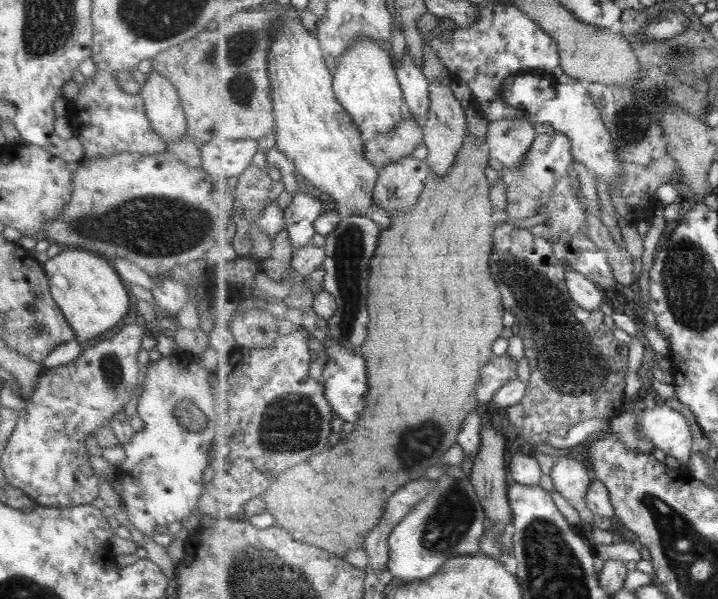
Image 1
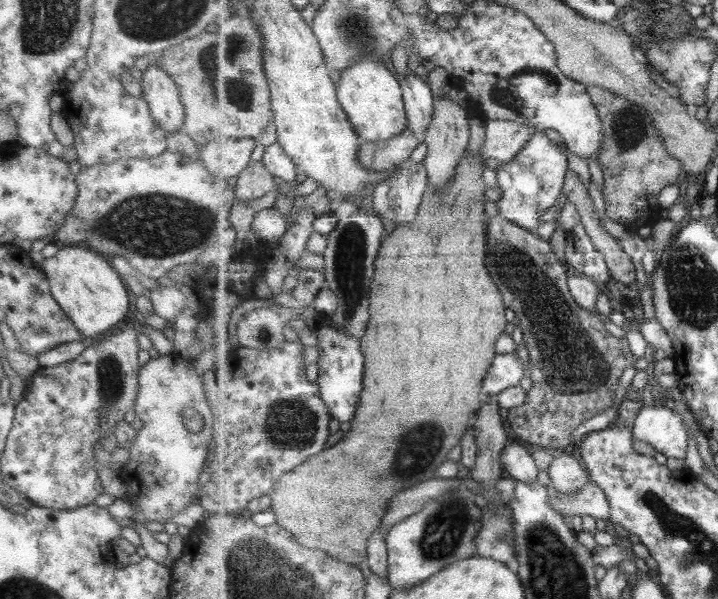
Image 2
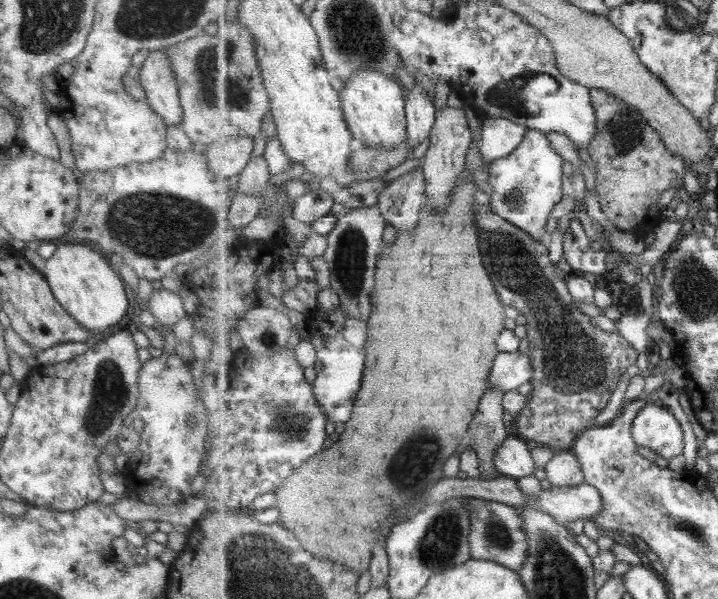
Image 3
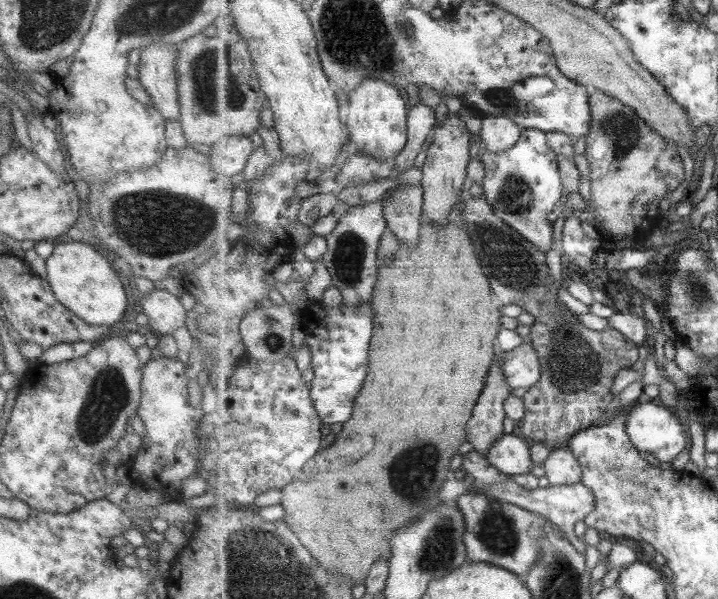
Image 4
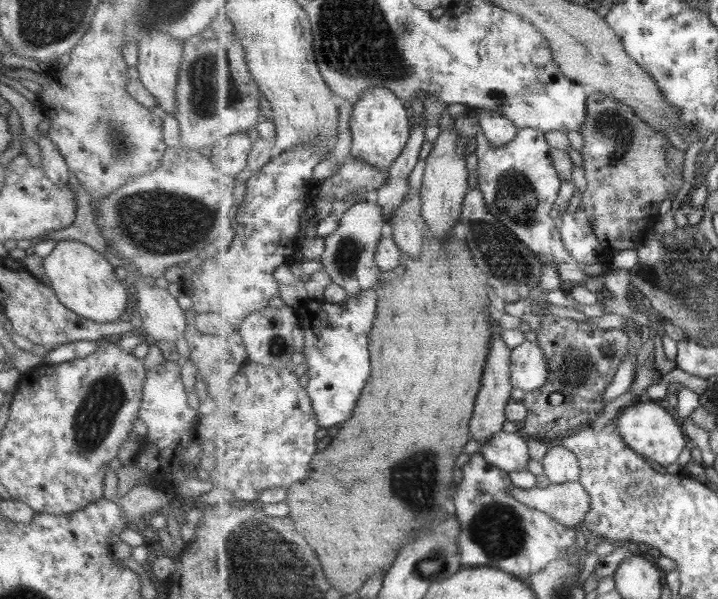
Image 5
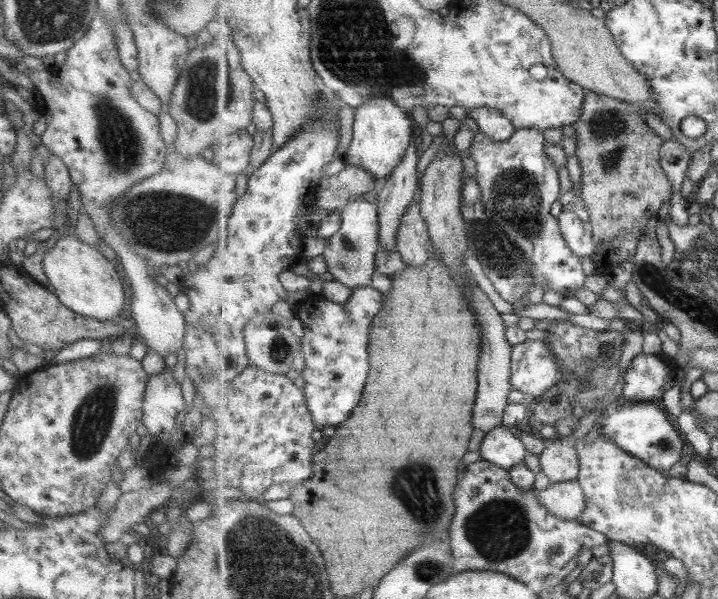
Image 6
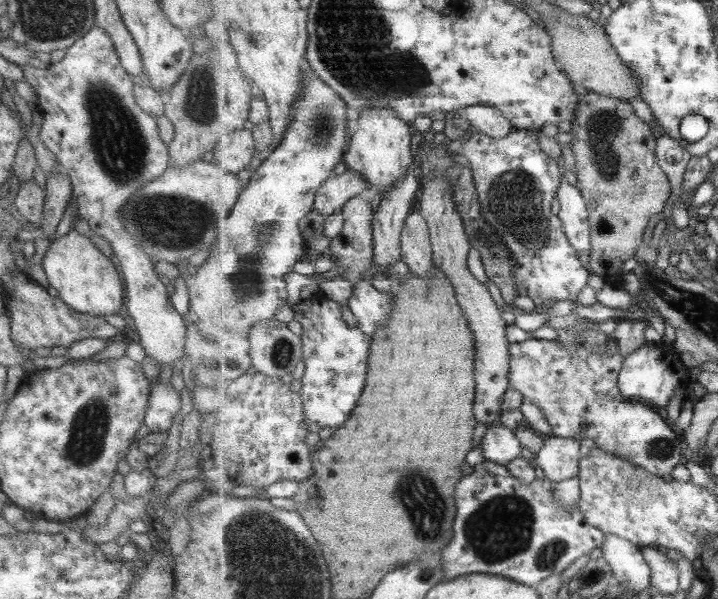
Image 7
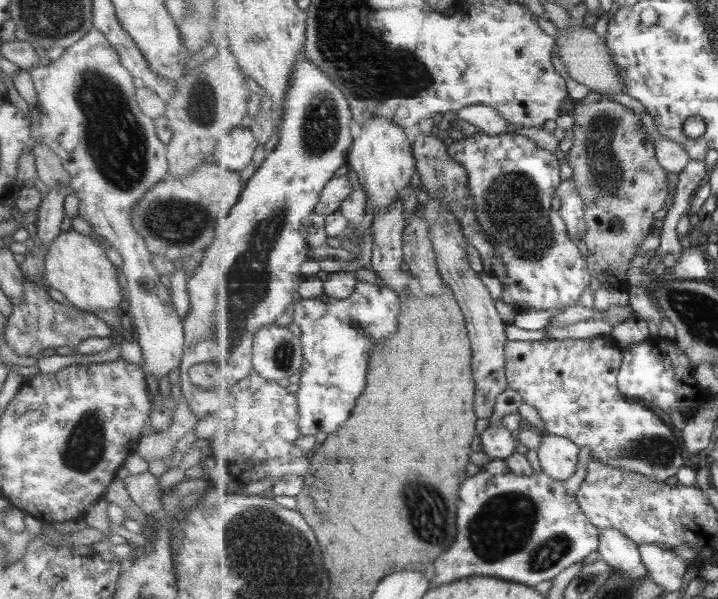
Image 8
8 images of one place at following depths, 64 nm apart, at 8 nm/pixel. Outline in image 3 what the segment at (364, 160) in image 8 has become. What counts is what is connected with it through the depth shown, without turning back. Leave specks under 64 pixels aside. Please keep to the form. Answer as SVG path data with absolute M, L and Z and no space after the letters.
M367 67L357 71L353 79L349 79L340 92L340 99L344 105L344 115L349 129L353 133L353 138L363 141L368 147L381 147L381 149L391 149L405 142L408 138L408 116L406 112L407 100L403 85L397 79L385 75L384 72Z

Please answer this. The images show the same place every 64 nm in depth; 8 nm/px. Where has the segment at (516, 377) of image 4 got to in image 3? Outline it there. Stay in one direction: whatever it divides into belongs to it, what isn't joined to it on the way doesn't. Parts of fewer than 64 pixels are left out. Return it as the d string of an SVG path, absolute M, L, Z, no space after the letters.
M500 352L495 359L489 385L505 392L514 391L526 382L532 382L536 369L533 368L531 352L528 355L515 352Z

